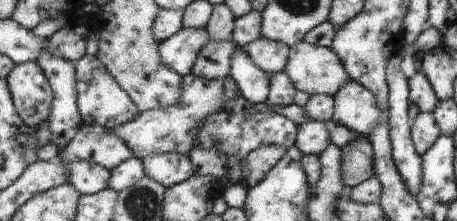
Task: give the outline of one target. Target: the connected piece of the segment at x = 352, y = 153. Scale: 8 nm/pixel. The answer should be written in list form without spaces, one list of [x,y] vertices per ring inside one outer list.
[[[365,135],[341,149],[341,174],[347,190],[361,184],[374,174],[373,148]]]

